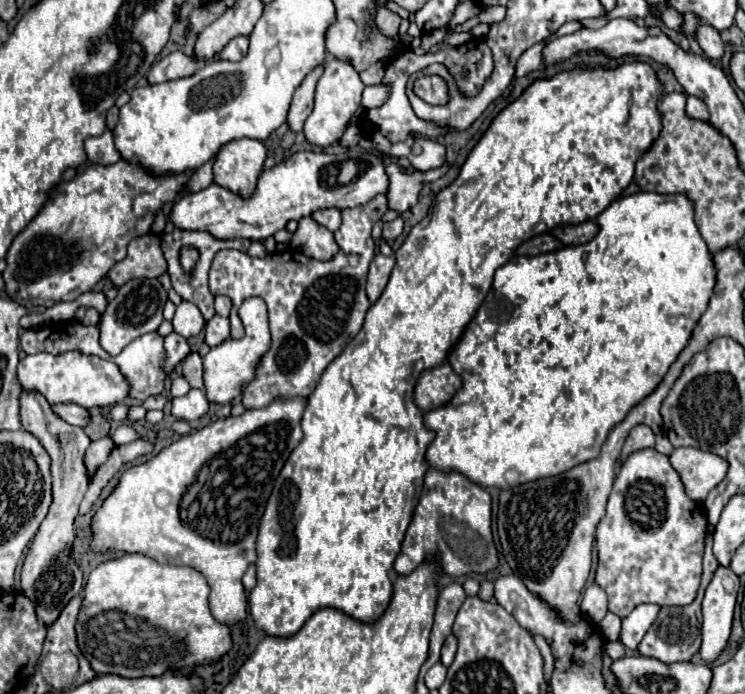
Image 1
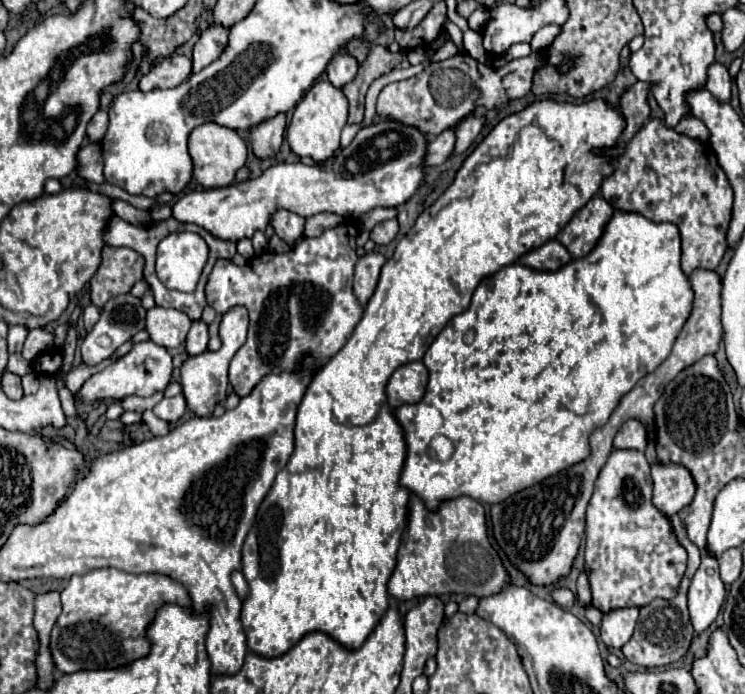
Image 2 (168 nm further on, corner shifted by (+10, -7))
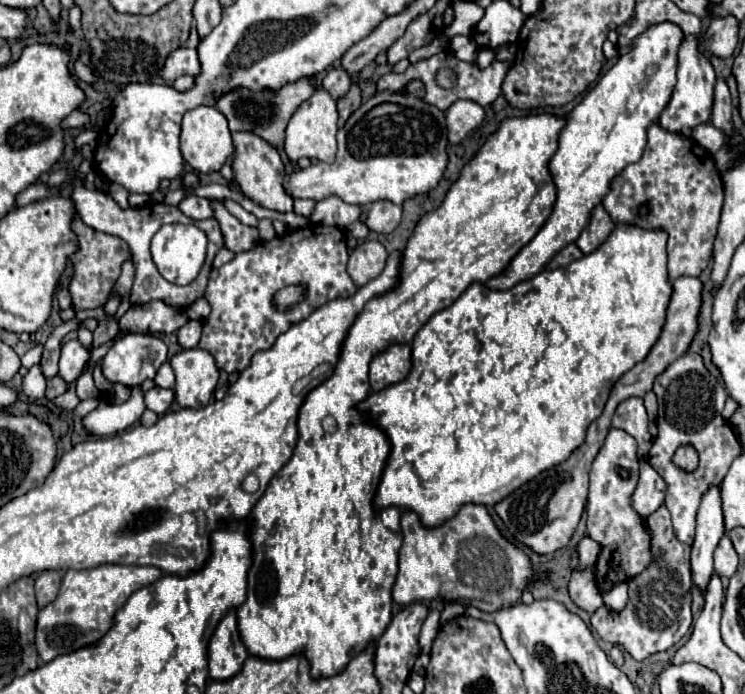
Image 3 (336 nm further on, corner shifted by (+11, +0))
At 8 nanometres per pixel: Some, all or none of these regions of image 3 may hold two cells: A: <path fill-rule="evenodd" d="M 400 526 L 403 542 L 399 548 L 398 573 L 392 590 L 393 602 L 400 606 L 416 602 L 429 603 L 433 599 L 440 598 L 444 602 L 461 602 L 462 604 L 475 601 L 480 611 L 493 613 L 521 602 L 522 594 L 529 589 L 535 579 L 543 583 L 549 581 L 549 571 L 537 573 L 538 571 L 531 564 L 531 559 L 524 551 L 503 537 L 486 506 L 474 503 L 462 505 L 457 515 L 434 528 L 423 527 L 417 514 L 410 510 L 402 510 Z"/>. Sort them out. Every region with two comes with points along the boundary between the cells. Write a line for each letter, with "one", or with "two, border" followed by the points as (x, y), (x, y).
A: one

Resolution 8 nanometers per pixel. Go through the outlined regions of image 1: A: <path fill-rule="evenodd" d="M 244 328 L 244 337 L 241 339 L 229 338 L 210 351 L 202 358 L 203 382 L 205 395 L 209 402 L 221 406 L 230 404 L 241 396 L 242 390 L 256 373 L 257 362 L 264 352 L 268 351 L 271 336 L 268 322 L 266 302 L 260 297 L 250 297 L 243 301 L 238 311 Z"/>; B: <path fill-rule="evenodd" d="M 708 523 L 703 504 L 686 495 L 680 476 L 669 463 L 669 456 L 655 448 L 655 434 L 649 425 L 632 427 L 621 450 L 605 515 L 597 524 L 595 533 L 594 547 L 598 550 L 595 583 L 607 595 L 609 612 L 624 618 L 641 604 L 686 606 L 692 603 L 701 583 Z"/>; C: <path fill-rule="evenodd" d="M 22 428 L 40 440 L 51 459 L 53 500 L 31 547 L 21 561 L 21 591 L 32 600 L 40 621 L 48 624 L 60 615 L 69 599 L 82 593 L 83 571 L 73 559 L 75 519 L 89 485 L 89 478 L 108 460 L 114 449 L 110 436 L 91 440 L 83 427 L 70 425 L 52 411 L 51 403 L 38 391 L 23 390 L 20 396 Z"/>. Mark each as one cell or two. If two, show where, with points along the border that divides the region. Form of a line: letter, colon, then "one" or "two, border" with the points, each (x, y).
A: one
B: two, border (654, 448), (645, 447), (634, 450), (620, 461)
C: two, border (91, 440), (83, 452), (82, 458), (85, 473), (89, 477)

